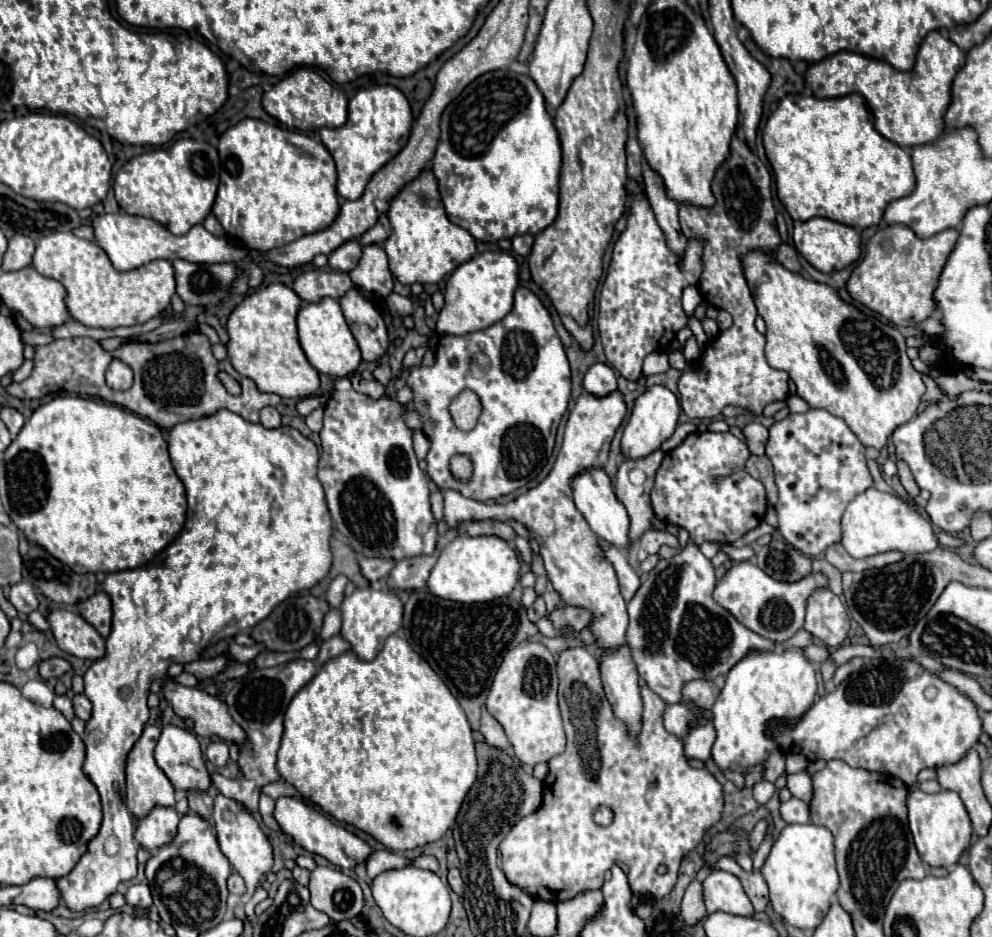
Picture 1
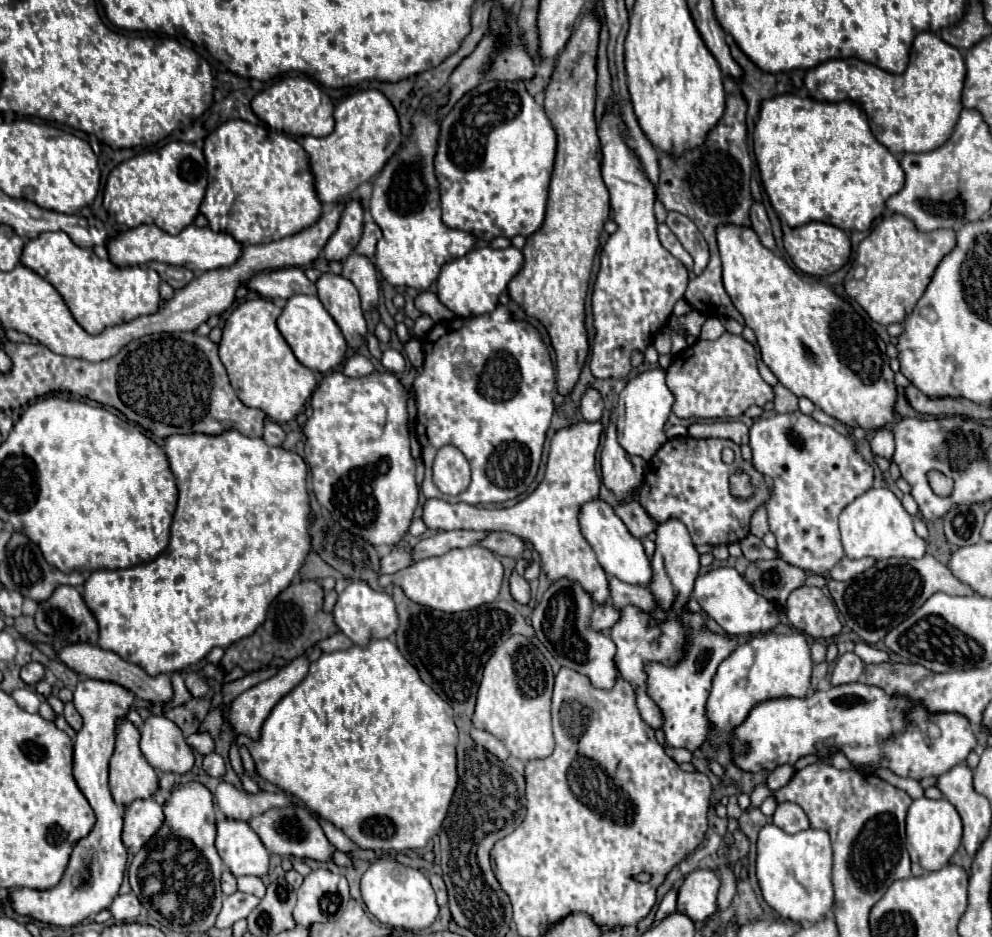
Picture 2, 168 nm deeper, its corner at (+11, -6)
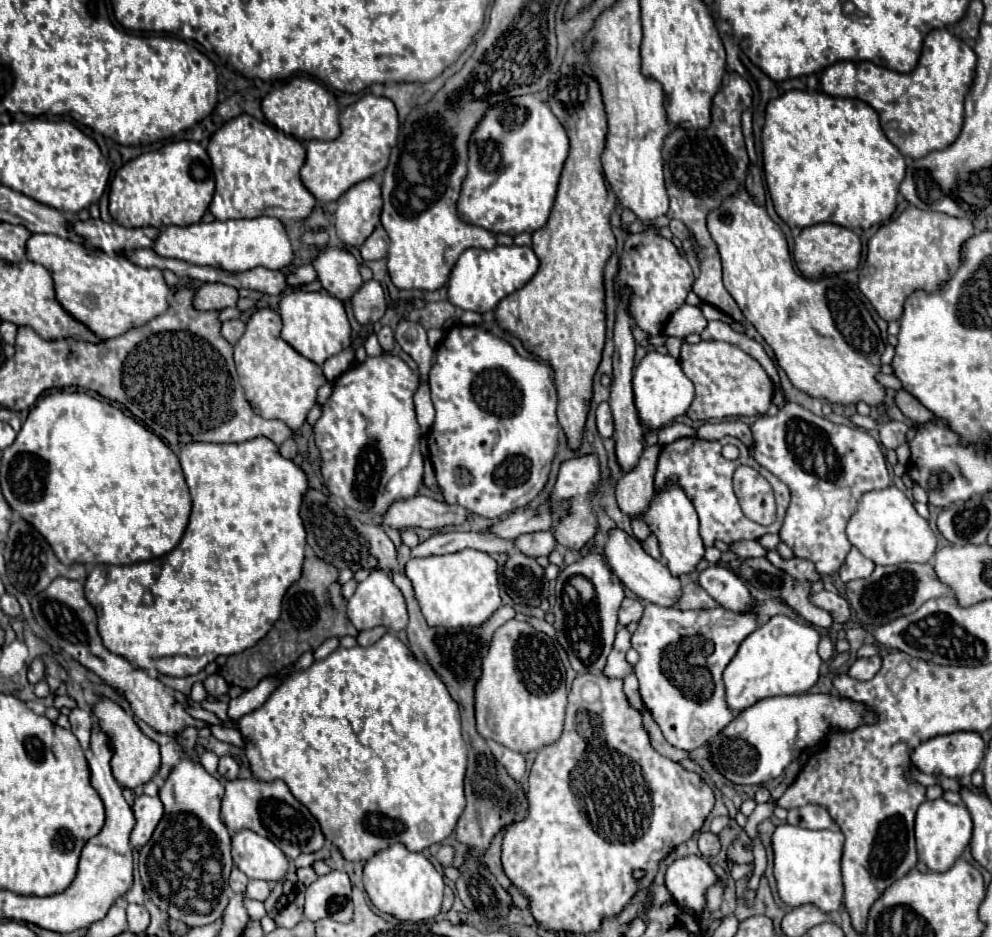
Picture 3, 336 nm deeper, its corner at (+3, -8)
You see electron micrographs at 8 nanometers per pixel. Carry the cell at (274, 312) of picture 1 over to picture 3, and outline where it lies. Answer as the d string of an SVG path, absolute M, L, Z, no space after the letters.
M262 308L254 312L246 324L246 332L234 346L236 372L246 392L250 406L264 418L278 418L292 430L298 430L306 422L306 414L316 404L318 388L326 382L322 368L280 338L282 318L278 312Z

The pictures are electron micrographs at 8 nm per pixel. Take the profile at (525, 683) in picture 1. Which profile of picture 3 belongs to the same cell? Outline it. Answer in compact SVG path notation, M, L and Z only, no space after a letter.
M508 620L502 628L498 628L498 632L494 632L494 640L482 658L482 676L478 678L478 684L474 684L476 726L484 738L496 740L520 754L528 754L556 742L562 734L566 696L566 670L550 636L534 630L528 622L518 620Z

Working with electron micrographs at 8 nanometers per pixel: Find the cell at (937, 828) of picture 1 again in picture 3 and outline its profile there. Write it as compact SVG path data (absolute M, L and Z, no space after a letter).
M944 798L938 800L926 800L918 812L916 812L916 848L918 848L918 860L924 862L932 872L946 872L952 868L956 858L964 852L964 848L970 844L972 838L972 818L970 812L960 804L950 804Z

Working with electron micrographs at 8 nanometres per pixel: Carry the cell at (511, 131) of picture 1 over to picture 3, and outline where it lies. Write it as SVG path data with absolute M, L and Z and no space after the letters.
M534 94L518 96L506 100L486 112L482 122L472 134L470 150L468 150L468 176L462 184L462 192L458 198L458 212L462 220L488 228L494 234L522 234L540 230L554 204L558 180L562 174L564 160L568 158L568 136L558 118L550 112L548 104L538 100Z

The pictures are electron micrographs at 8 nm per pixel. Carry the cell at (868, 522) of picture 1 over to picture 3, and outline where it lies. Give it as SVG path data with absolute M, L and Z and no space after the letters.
M896 486L866 492L858 502L858 510L850 518L846 532L850 544L880 566L902 562L930 562L936 552L936 536L932 528Z

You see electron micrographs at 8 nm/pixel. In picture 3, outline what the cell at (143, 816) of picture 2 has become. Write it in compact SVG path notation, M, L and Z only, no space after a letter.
M138 794L134 800L134 806L132 806L132 812L136 818L136 824L134 824L134 830L130 834L130 844L134 848L140 848L150 840L156 824L160 822L160 818L164 814L164 808L162 808L162 802L158 798Z

